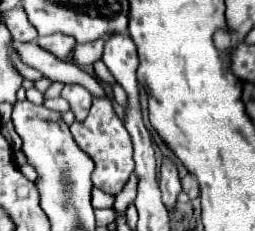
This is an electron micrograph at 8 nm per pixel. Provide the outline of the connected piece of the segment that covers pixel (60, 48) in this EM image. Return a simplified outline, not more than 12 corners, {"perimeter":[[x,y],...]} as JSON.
{"perimeter":[[55,33],[39,37],[37,45],[67,59],[75,39]]}

